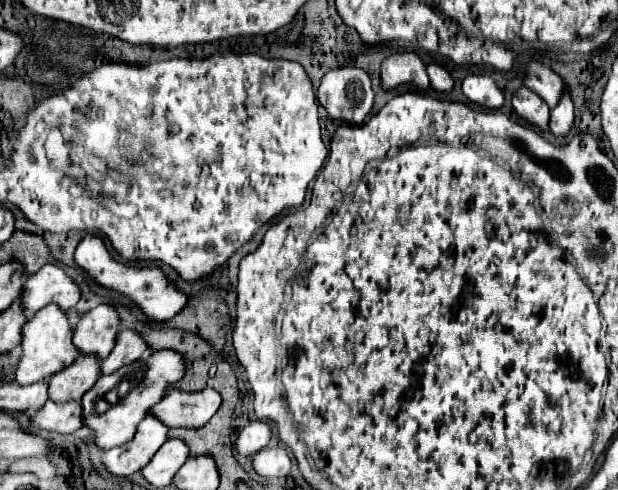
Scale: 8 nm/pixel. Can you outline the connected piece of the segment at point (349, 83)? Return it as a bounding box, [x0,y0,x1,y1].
[316,65,374,123]

